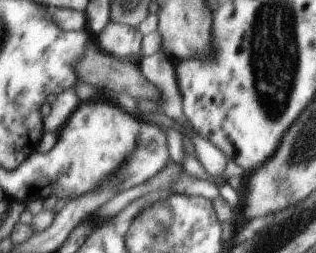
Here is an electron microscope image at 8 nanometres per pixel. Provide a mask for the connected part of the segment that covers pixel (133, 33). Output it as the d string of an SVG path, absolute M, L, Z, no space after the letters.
M112 20L95 40L105 53L126 60L127 57L139 57L144 37L141 31L129 24Z

